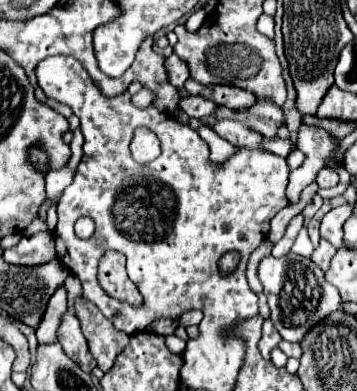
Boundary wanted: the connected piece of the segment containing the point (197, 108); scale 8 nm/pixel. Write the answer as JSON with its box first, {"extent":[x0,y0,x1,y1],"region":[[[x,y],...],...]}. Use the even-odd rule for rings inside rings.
{"extent":[178,97,218,119],"region":[[[182,97],[182,99],[178,101],[178,109],[184,111],[188,117],[200,119],[200,117],[212,115],[212,113],[218,109],[218,105],[208,103],[208,101],[202,99],[202,97]]]}

